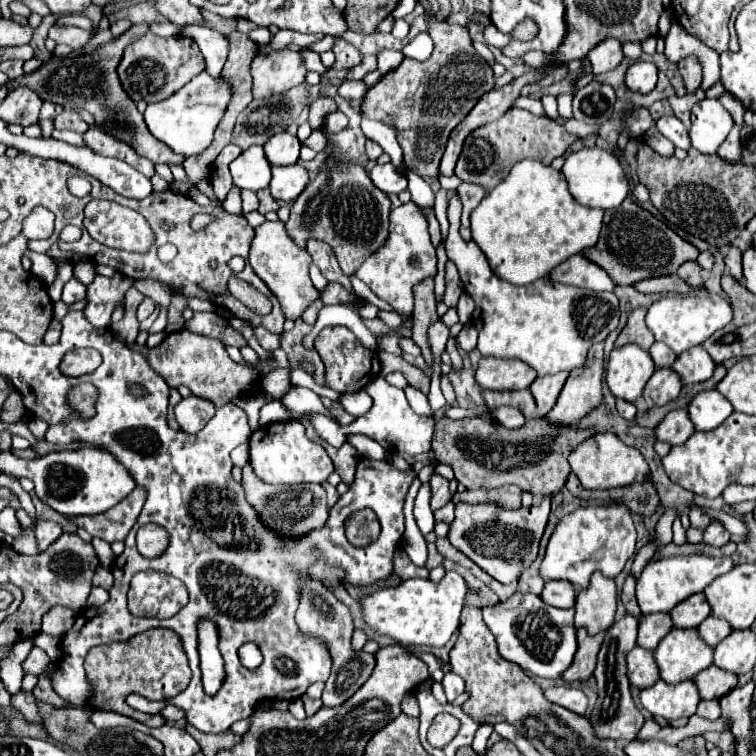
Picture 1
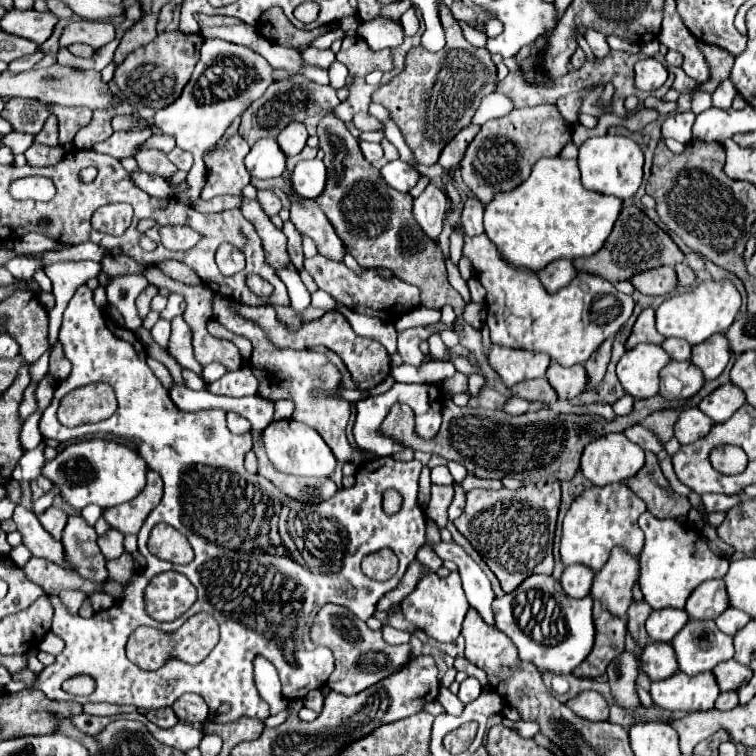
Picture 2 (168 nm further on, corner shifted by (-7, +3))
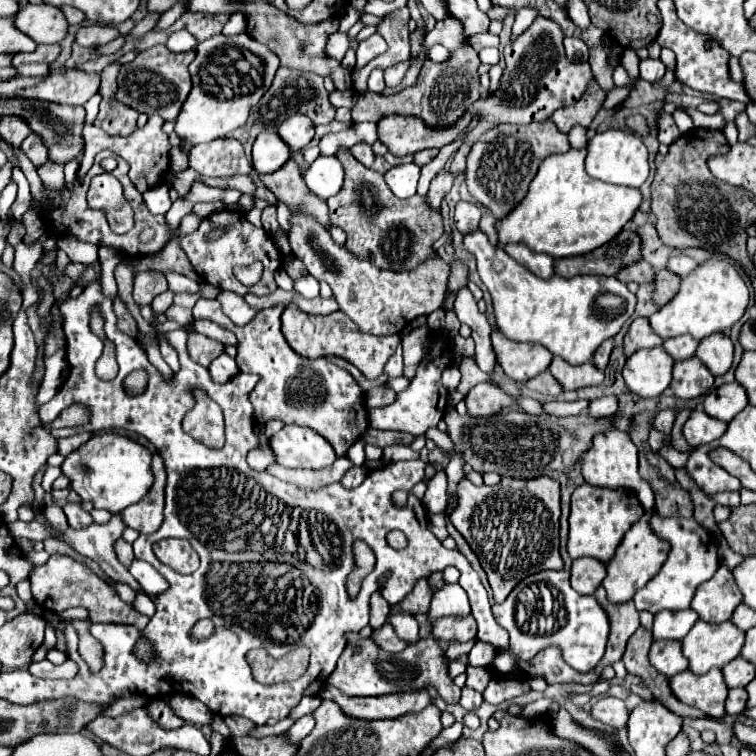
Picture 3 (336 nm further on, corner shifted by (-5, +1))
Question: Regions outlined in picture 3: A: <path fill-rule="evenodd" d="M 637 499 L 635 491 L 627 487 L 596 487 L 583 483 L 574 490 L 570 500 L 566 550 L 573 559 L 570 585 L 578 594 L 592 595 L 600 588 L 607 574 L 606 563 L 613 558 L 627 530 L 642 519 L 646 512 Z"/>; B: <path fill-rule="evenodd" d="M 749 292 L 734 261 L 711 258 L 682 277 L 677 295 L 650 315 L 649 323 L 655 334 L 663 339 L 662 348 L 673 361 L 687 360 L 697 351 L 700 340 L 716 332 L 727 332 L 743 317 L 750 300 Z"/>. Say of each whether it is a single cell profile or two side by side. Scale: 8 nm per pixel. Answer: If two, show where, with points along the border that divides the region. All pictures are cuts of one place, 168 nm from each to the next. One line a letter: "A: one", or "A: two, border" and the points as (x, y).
A: two, border (573, 560), (577, 557), (589, 556), (605, 563)
B: two, border (663, 340), (675, 335), (688, 333), (698, 341)

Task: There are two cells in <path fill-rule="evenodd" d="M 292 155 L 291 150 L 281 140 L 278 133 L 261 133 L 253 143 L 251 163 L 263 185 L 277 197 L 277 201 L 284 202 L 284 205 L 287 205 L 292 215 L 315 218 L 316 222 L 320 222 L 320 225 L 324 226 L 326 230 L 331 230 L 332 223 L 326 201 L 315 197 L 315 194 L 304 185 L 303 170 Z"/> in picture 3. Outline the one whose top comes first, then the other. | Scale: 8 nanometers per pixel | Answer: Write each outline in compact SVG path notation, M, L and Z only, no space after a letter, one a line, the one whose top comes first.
M261 133L253 143L251 163L258 175L272 174L292 155L278 133Z
M290 157L287 163L272 174L259 175L262 183L276 197L284 202L292 215L304 215L316 219L326 230L331 230L328 205L322 198L315 197L304 185L303 170L298 161Z

